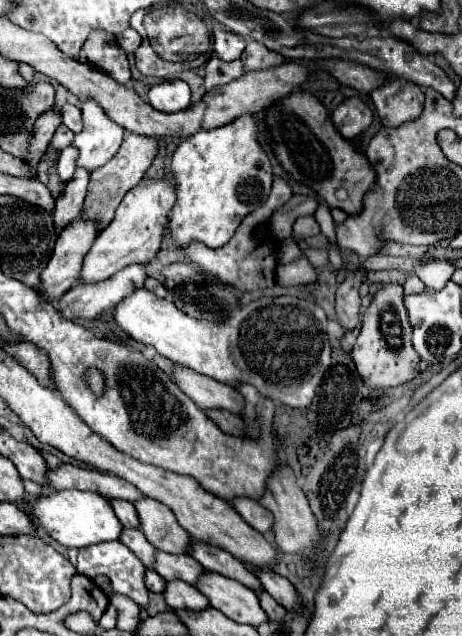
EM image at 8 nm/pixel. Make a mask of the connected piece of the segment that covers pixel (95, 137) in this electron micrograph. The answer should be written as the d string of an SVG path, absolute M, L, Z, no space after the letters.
M90 97L82 99L82 119L84 129L74 137L74 147L80 151L78 167L94 171L120 149L126 129L112 123L106 111L102 111Z

